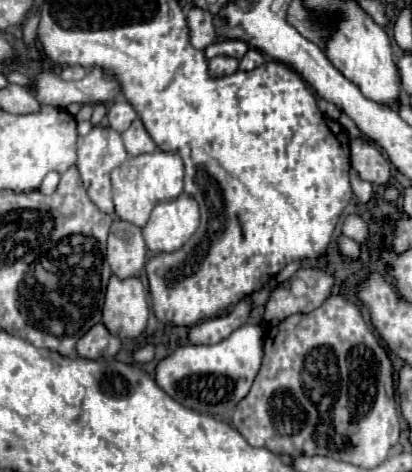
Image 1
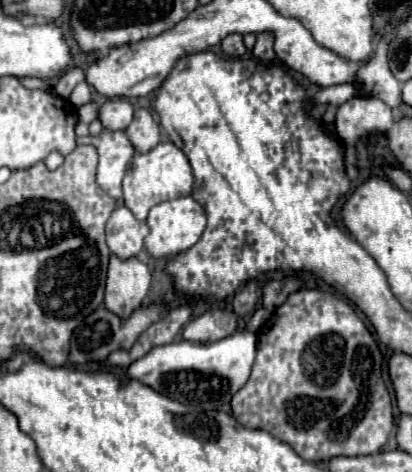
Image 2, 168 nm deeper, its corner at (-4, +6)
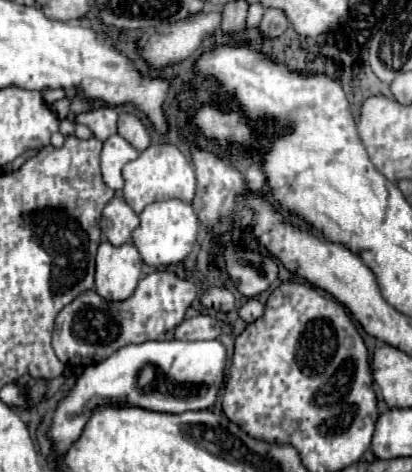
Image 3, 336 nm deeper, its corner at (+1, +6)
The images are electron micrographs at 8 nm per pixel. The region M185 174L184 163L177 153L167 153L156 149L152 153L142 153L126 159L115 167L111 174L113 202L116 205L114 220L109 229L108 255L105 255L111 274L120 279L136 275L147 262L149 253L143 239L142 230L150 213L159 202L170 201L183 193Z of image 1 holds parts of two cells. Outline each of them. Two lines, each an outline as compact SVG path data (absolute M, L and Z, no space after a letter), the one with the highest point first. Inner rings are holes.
M156 149L152 153L142 153L126 159L122 165L115 167L111 174L113 202L116 205L114 217L144 228L156 204L175 199L183 193L184 174L184 163L177 153Z
M114 217L109 232L105 258L111 274L120 279L136 275L149 257L141 227Z

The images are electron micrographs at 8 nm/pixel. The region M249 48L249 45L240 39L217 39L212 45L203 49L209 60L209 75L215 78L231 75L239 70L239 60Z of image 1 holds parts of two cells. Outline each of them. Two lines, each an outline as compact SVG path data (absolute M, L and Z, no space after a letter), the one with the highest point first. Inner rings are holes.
M217 39L212 45L203 49L208 60L216 57L217 55L226 55L236 57L236 59L242 59L245 53L249 50L249 45L240 39Z
M217 55L209 60L209 75L212 78L231 75L239 70L239 59L232 56Z

